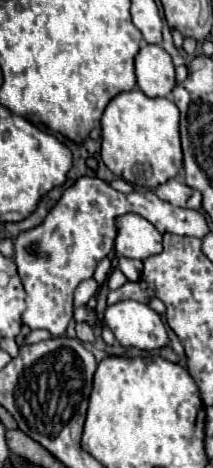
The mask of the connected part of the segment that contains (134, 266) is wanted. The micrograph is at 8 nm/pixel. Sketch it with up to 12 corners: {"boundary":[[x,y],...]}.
{"boundary":[[118,259],[118,269],[126,279],[138,281],[142,261]]}

